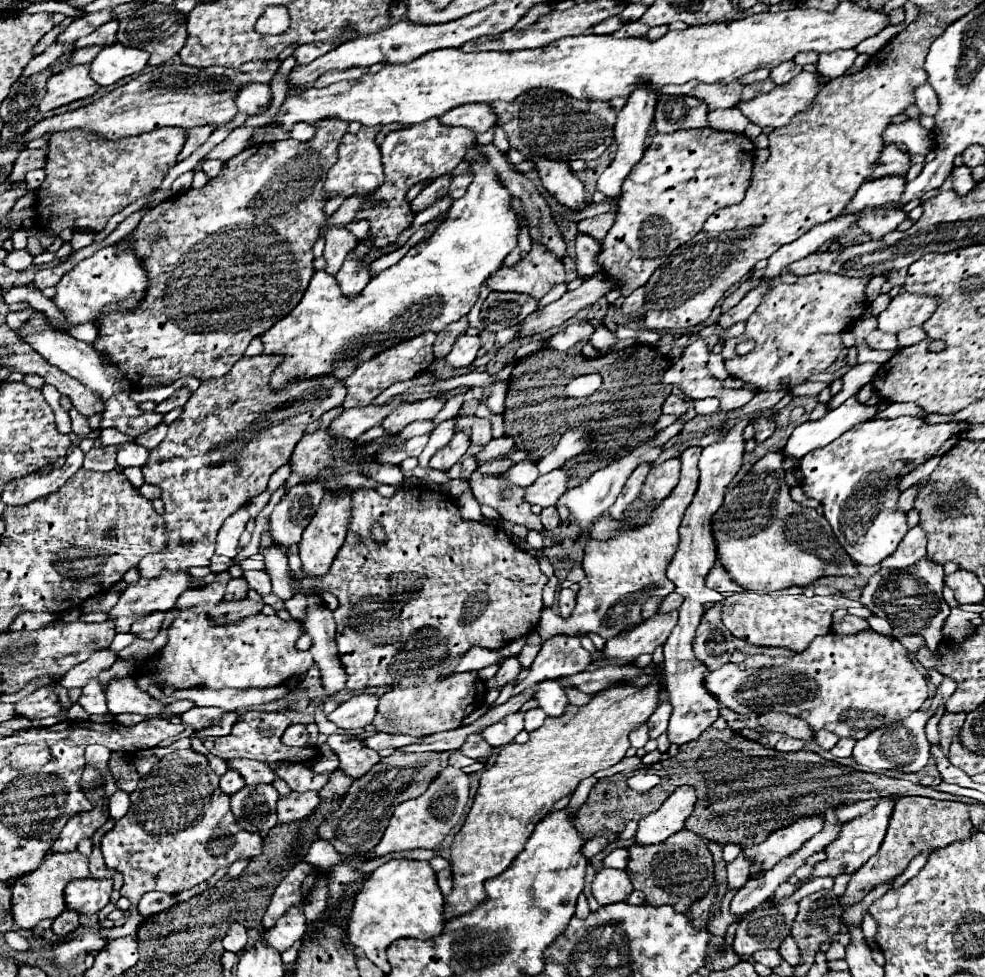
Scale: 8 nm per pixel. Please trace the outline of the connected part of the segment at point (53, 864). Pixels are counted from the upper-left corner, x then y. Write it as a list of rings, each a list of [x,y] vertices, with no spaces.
[[[51,852],[45,856],[45,860],[41,862],[41,866],[29,874],[25,874],[23,878],[19,878],[13,884],[13,900],[11,900],[11,914],[13,920],[19,928],[31,930],[35,928],[41,920],[47,918],[57,918],[63,910],[65,910],[65,898],[63,898],[63,890],[71,880],[79,880],[79,878],[89,878],[89,868],[87,868],[87,858],[81,852]]]

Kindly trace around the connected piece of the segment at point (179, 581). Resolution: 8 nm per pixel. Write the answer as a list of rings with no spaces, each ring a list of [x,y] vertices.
[[[163,572],[155,580],[141,578],[121,594],[117,606],[107,614],[109,620],[115,622],[117,632],[129,632],[131,624],[139,618],[145,618],[153,612],[167,612],[175,606],[175,600],[189,588],[193,578],[185,572],[171,574]]]

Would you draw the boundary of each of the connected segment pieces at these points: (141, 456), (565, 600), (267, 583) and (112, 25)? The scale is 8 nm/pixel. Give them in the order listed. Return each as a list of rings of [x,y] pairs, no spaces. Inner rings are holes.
[[[129,442],[129,444],[123,444],[117,452],[117,464],[121,468],[129,468],[129,466],[143,466],[143,462],[147,462],[147,454],[149,450],[135,444],[135,442]]]
[[[563,588],[563,590],[559,592],[559,612],[561,612],[563,618],[567,618],[567,616],[573,612],[575,600],[577,600],[577,592],[575,592],[575,590]]]
[[[255,570],[245,572],[245,580],[247,580],[249,590],[259,592],[261,596],[271,594],[271,580],[269,580],[269,576],[267,576],[263,570],[261,570],[261,572],[255,572]]]
[[[117,20],[107,22],[107,26],[101,26],[99,30],[95,30],[95,34],[83,36],[75,42],[75,48],[85,48],[85,46],[93,46],[93,44],[113,44],[117,40]]]

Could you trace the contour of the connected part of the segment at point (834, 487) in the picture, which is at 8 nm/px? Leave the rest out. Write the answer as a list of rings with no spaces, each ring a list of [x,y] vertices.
[[[913,416],[863,420],[829,446],[813,450],[801,458],[801,488],[805,496],[823,504],[825,518],[837,540],[857,564],[879,564],[897,550],[899,542],[909,532],[907,512],[897,508],[901,494],[899,480],[933,458],[955,434],[955,422],[929,424]]]

